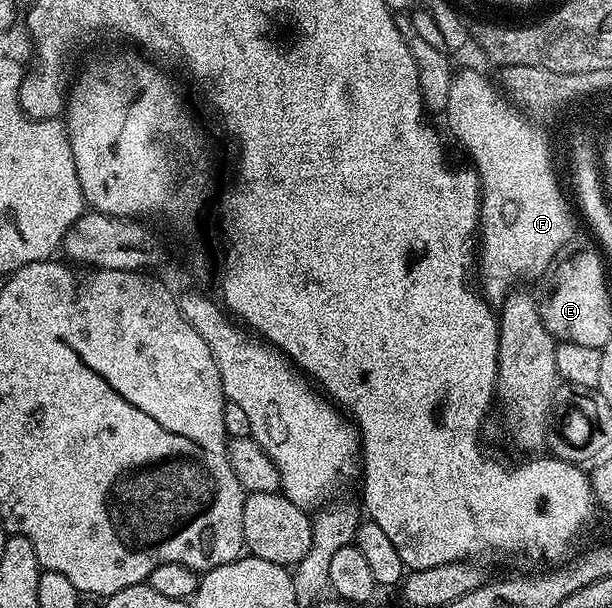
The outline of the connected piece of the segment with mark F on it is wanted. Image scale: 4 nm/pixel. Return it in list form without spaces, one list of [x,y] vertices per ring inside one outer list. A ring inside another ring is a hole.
[[[464,68],[461,72],[459,69],[450,82],[448,108],[452,112],[452,132],[460,139],[461,146],[472,155],[474,171],[480,176],[479,287],[489,301],[500,302],[517,285],[515,283],[520,276],[516,272],[547,273],[553,267],[554,261],[565,251],[564,243],[572,236],[572,216],[560,193],[560,184],[552,173],[552,160],[548,157],[549,141],[533,137],[515,116],[499,109],[495,96],[484,84],[483,74],[483,71],[472,68]]]

